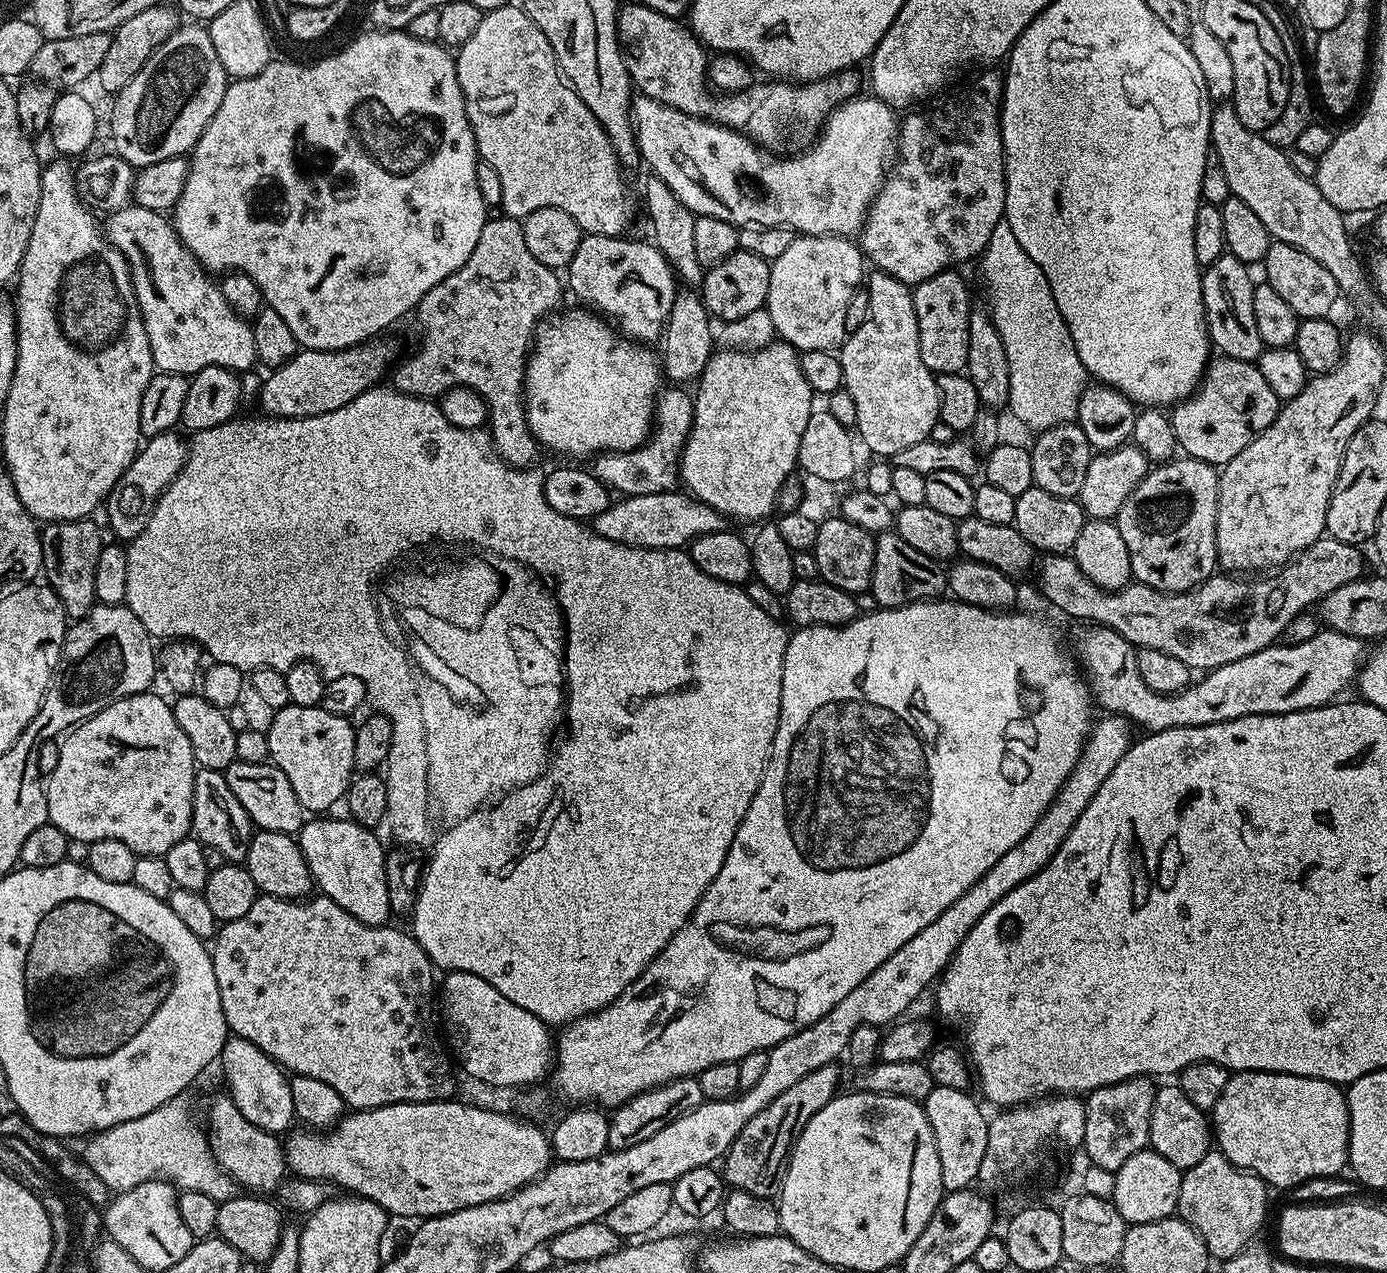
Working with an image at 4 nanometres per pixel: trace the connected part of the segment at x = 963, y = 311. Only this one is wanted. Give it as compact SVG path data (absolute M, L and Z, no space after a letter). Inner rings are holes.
M939 272L912 288L914 314L918 318L918 350L922 350L922 362L933 374L963 373L968 366L968 318L974 305L968 301L968 284L958 273Z

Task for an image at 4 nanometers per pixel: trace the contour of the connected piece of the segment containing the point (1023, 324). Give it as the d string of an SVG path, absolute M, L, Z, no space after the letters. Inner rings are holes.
M1005 219L1000 220L998 226L994 226L994 234L990 234L990 242L986 242L983 253L978 260L979 264L980 276L984 279L985 286L988 287L989 306L987 305L987 307L990 309L990 319L998 330L998 338L1002 338L1002 346L1006 350L1006 362L1010 366L1010 398L1008 399L1007 407L1012 408L1013 414L1026 427L1033 428L1033 433L1036 434L1059 424L1073 423L1078 414L1080 396L1084 393L1086 387L1086 373L1082 366L1082 358L1078 358L1078 350L1074 350L1074 338L1070 338L1070 330L1066 326L1062 314L1058 314L1058 306L1050 294L1050 282L1046 282L1046 274L1042 274L1042 270L1038 270L1038 262L1034 262L1034 258L1030 258L1030 254L1026 254L1026 250L1022 250L1021 244L1018 243L1018 238L1014 238L1014 230L1010 230L1008 221Z

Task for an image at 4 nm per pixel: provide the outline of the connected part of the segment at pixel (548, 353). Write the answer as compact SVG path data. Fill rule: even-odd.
M584 306L572 308L565 316L553 314L540 321L540 327L534 333L534 343L530 349L528 365L524 371L524 413L528 419L528 429L532 431L537 445L541 449L549 448L552 452L557 452L560 456L589 456L595 457L597 454L605 452L629 452L635 448L641 448L644 441L649 439L654 427L654 413L656 411L656 398L661 391L662 364L651 352L651 347L643 343L629 340L627 336L621 334L605 317L589 310Z

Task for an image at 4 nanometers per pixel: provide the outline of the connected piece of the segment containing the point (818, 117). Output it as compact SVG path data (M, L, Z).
M634 2L619 5L616 36L635 91L691 116L703 116L705 120L733 128L773 154L796 154L807 149L824 127L828 115L845 100L857 95L857 73L852 70L828 76L825 80L785 82L773 79L764 82L768 84L753 83L747 92L713 94L706 79L709 53L691 27L684 25L683 28L680 23L675 16L655 12Z

